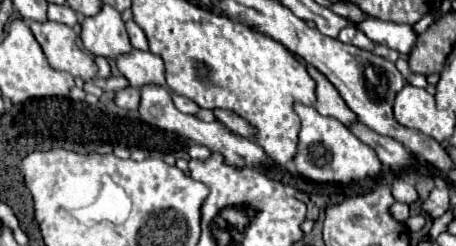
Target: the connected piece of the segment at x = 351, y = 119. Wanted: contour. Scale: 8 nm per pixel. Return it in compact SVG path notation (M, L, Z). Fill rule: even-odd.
M306 66L308 72L312 74L312 78L316 80L316 110L322 116L330 116L340 120L344 126L350 126L358 120L358 116L346 106L346 102L342 100L342 96L338 94L338 90L312 66Z

